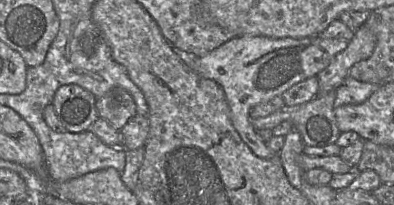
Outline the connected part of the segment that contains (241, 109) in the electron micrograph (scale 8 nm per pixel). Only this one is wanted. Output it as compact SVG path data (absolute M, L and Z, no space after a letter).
M236 36L208 54L197 57L189 66L204 78L218 83L225 94L230 119L243 142L254 155L270 159L275 155L256 134L251 123L250 110L257 104L281 96L293 85L316 76L326 68L332 58L347 47L344 39L321 38L269 38L265 36Z

